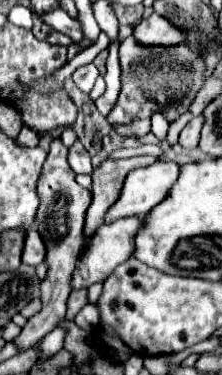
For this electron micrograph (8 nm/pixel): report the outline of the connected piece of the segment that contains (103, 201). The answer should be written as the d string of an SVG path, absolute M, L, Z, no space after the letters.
M131 157L131 159L107 159L93 171L93 203L85 219L85 235L89 237L99 225L103 225L103 215L109 205L115 203L127 173L135 167L145 167L155 163L155 157Z

